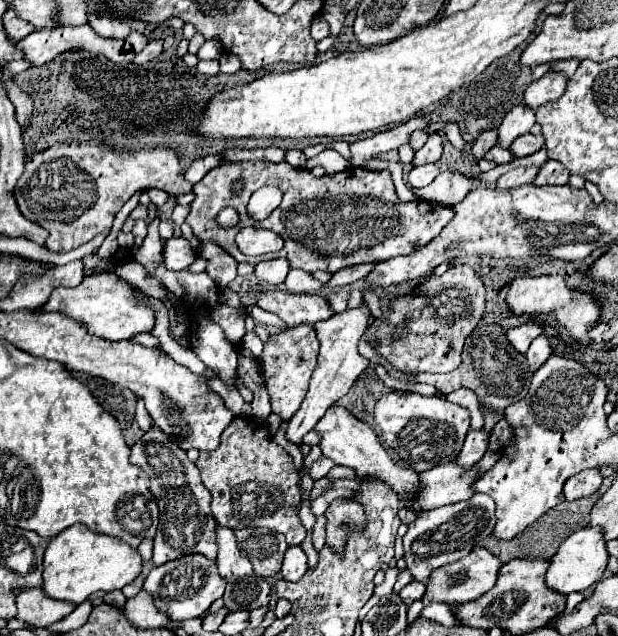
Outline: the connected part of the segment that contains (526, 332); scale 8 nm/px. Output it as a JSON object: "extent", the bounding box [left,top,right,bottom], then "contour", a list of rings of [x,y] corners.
{"extent":[507,323,543,353],"contour":[[[523,323],[519,327],[513,327],[507,331],[507,337],[511,341],[511,345],[519,351],[519,353],[525,353],[531,345],[531,341],[543,333],[543,327],[537,325],[537,323]]]}

